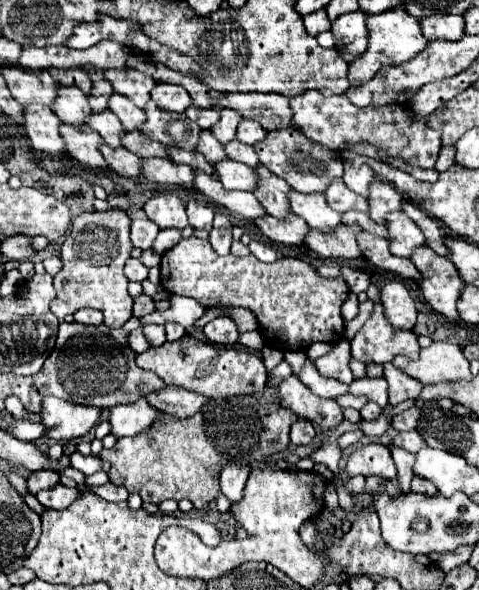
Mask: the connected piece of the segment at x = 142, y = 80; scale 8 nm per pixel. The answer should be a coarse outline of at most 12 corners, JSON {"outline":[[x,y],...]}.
{"outline":[[108,69],[114,91],[136,107],[150,99],[156,81],[138,69]]}

